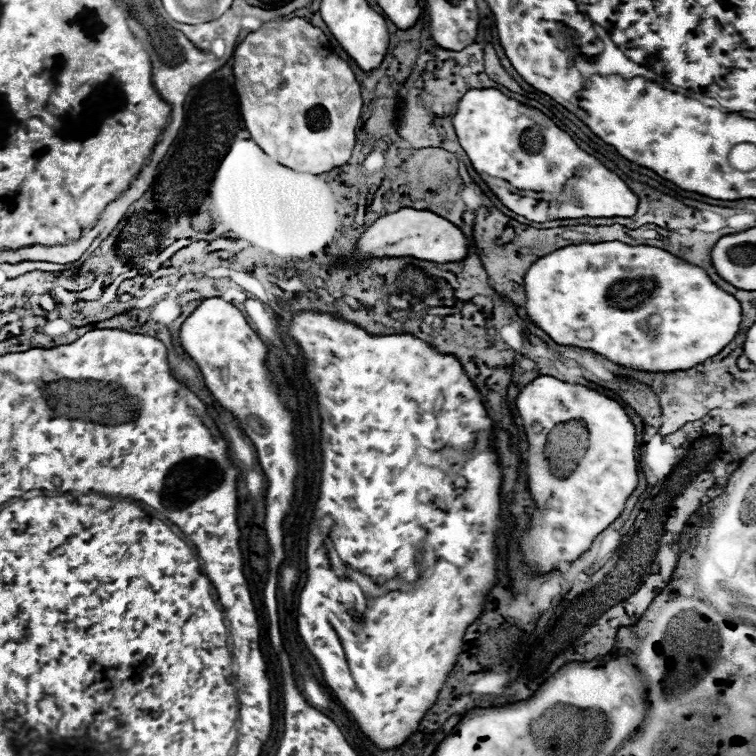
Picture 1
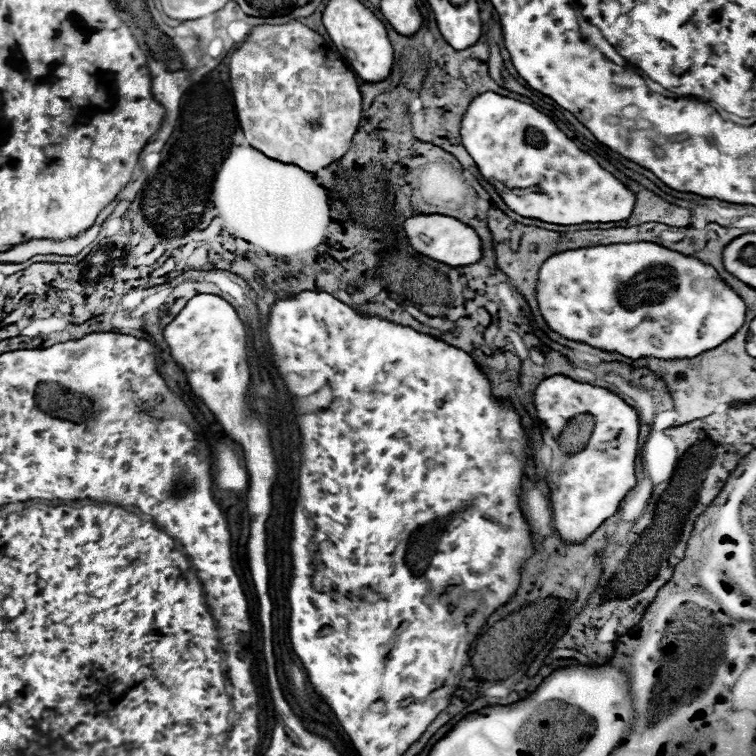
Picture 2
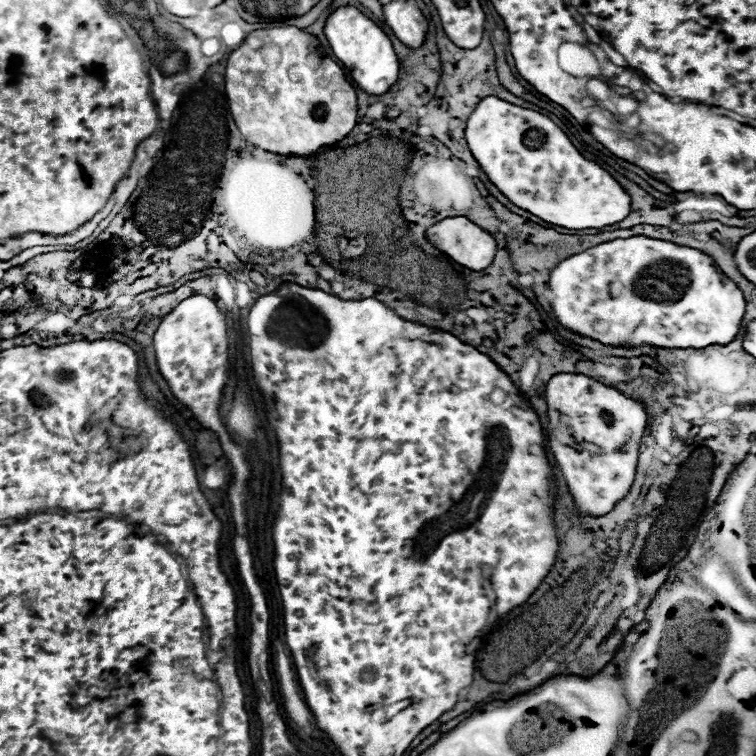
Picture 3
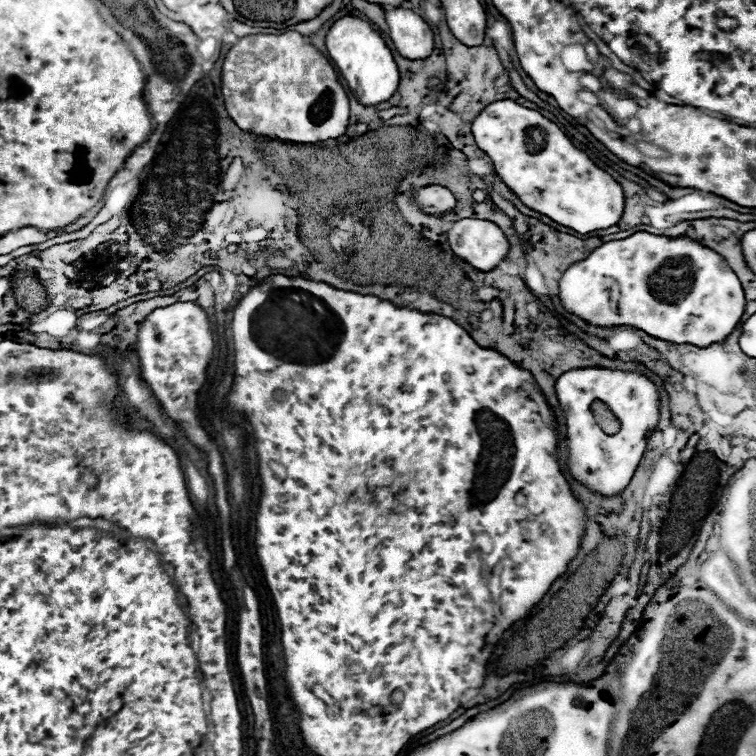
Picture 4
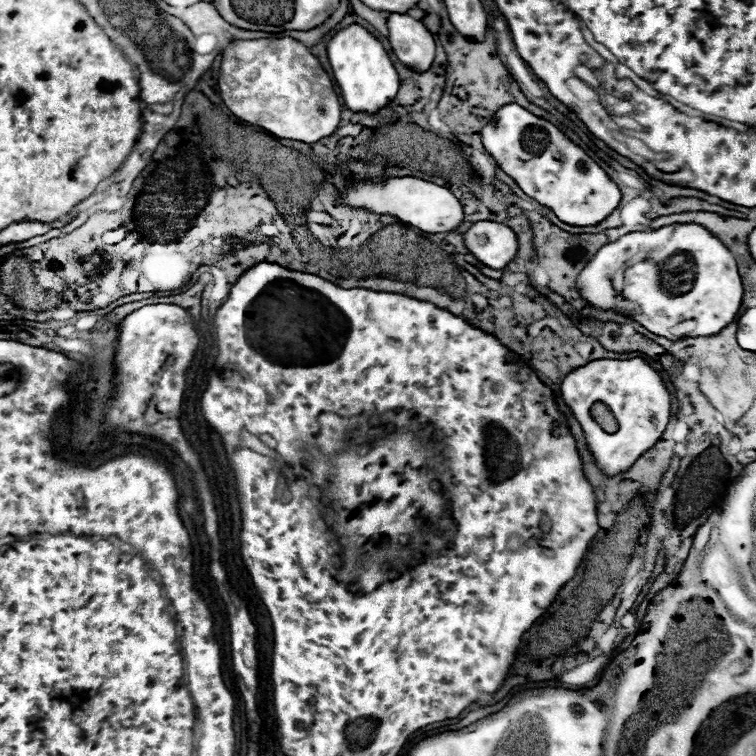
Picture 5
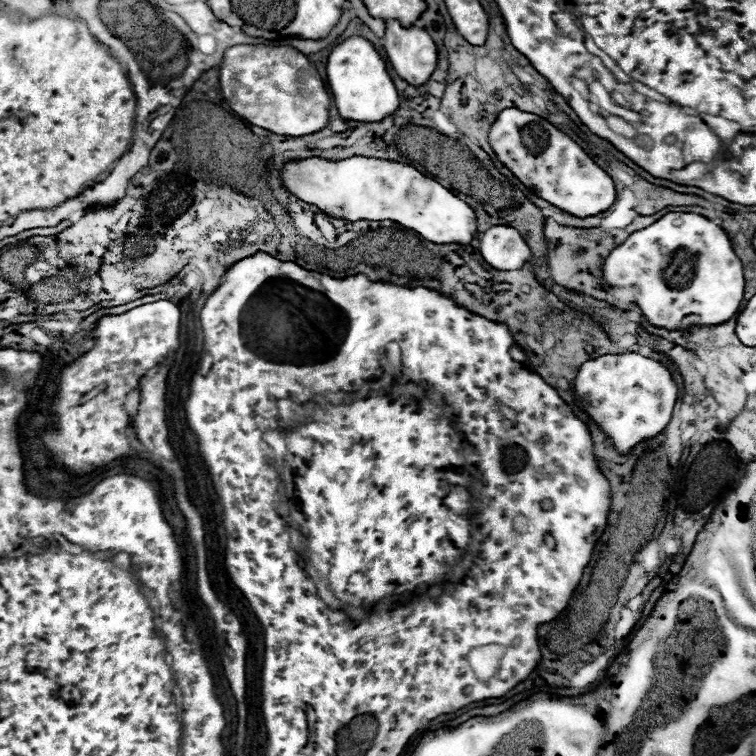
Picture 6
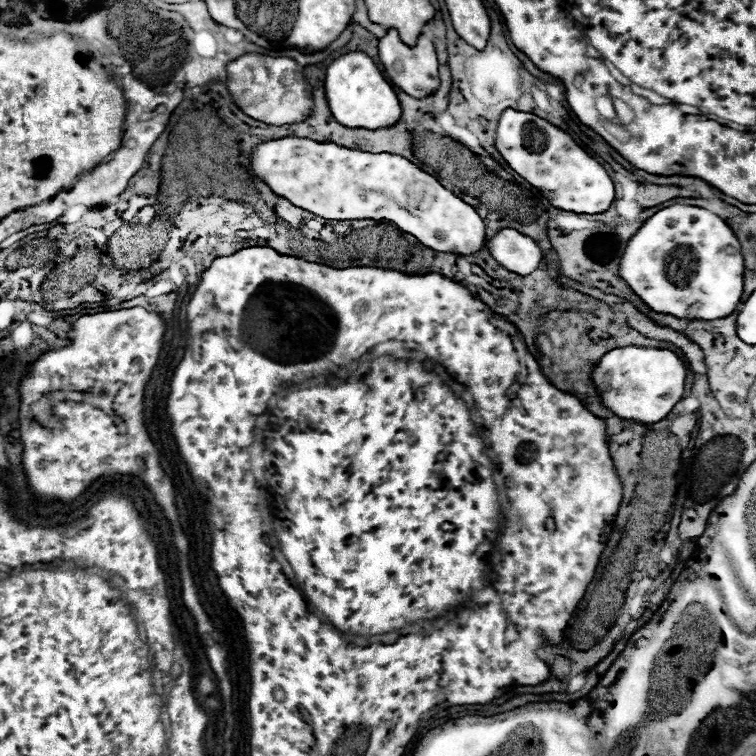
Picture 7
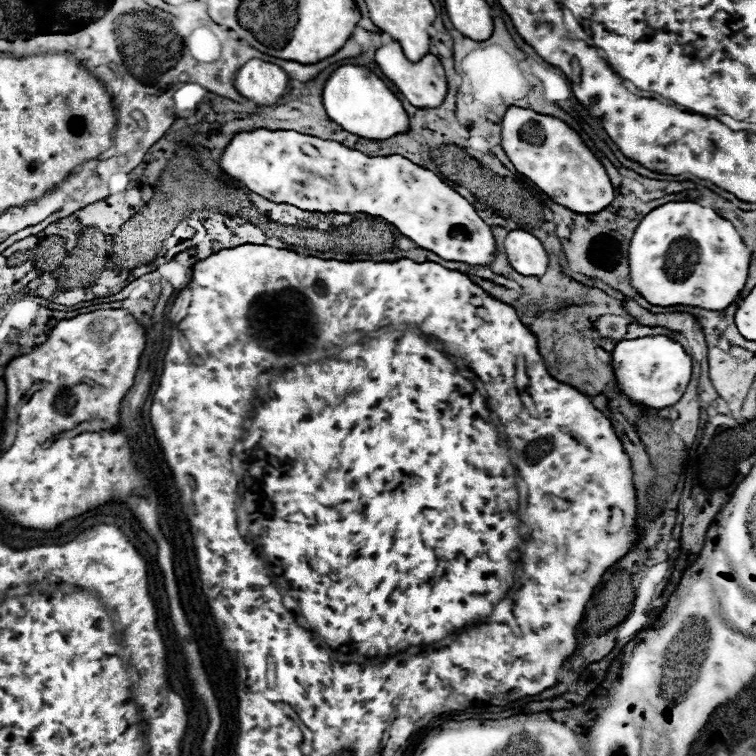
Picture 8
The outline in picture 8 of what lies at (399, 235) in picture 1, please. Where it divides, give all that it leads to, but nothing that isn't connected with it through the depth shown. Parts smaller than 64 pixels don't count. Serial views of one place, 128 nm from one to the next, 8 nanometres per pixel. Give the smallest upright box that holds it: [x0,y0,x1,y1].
[504,230,548,276]

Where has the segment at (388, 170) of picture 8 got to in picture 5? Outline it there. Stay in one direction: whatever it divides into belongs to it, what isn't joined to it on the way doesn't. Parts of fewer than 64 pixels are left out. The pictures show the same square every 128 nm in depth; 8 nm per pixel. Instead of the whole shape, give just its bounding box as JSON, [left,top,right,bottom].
[340,176,464,234]

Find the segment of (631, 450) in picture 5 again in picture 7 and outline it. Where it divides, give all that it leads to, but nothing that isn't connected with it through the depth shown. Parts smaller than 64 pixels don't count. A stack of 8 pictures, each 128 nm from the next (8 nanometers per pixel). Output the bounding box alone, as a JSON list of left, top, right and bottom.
[592,346,686,424]

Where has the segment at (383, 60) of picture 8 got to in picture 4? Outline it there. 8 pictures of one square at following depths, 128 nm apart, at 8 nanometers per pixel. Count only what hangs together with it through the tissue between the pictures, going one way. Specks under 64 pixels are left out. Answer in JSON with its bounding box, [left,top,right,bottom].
[386,8,434,60]

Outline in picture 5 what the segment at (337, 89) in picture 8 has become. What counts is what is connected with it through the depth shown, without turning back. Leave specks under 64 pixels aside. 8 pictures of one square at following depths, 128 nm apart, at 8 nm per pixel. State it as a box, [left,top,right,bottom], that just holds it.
[328,24,400,114]

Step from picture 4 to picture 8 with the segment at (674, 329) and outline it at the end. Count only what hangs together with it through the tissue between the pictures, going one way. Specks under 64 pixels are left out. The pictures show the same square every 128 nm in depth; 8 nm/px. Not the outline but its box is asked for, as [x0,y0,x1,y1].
[628,202,750,310]

